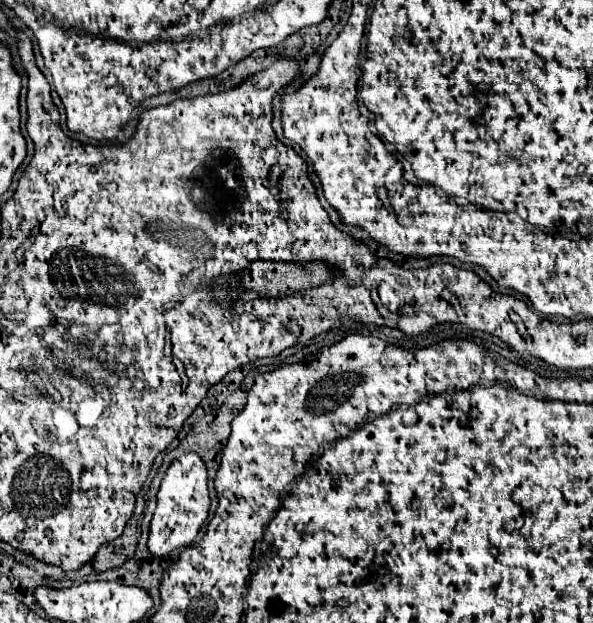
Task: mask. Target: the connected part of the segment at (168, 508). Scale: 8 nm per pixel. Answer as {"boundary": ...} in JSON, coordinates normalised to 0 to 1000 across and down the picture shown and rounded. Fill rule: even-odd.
{"boundary":[[[310,729],[297,735],[266,790],[266,812],[253,841],[253,864],[250,864],[250,880],[263,896],[277,896],[290,889],[297,880],[317,876],[331,860],[344,835],[351,831],[351,815],[354,815],[354,796],[351,796],[351,761],[341,735],[334,729]]]}

